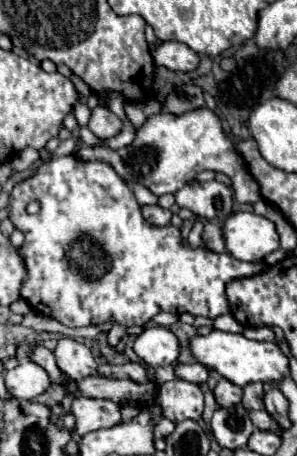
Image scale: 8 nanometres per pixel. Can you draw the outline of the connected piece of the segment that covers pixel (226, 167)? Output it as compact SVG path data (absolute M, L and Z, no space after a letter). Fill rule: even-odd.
M200 107L194 111L186 111L182 115L172 113L158 113L146 119L146 123L138 129L136 139L130 147L112 151L104 145L98 147L80 147L76 155L84 161L104 161L114 167L114 171L128 183L142 183L148 187L154 195L164 193L176 193L180 187L190 183L200 171L212 169L222 171L232 179L232 187L236 193L238 203L256 203L260 199L260 187L244 167L242 177L242 165L244 159L236 151L230 133L222 129L222 117L208 109Z

